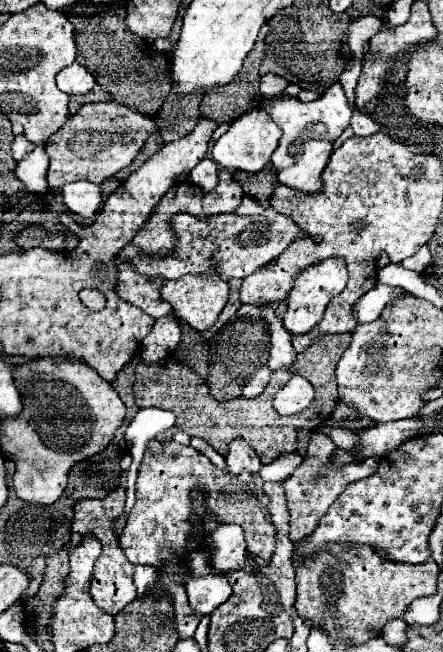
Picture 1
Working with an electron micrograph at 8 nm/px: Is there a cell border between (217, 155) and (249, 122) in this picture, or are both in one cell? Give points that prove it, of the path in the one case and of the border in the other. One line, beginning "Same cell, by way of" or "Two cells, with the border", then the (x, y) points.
Same cell, by way of (230, 138)

